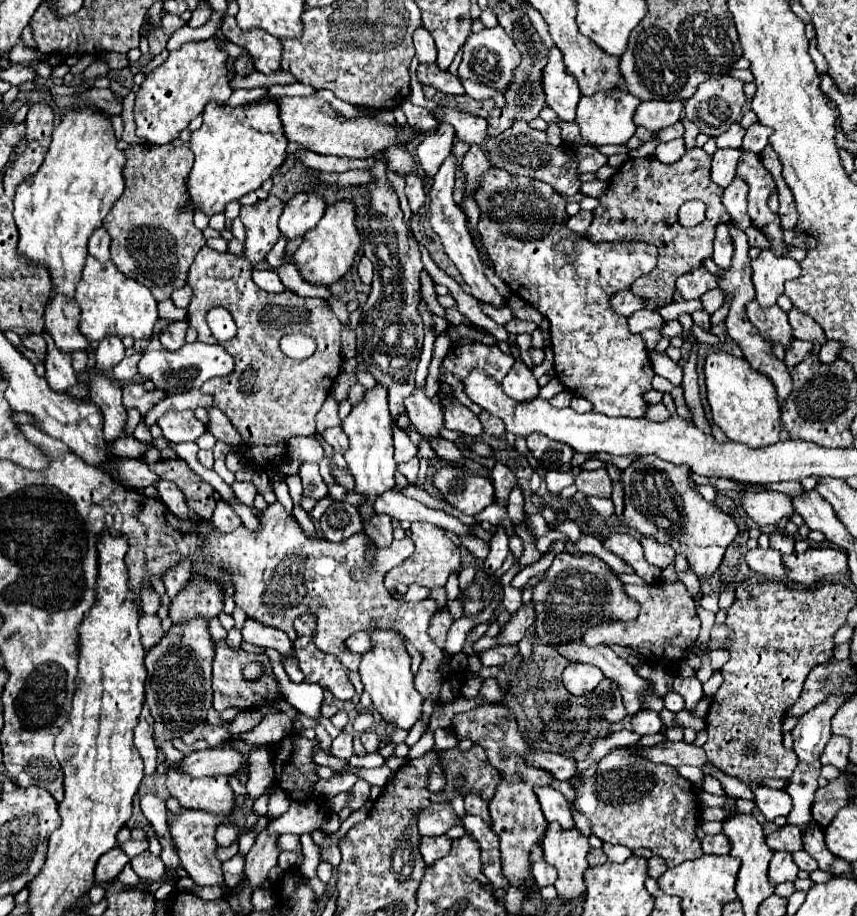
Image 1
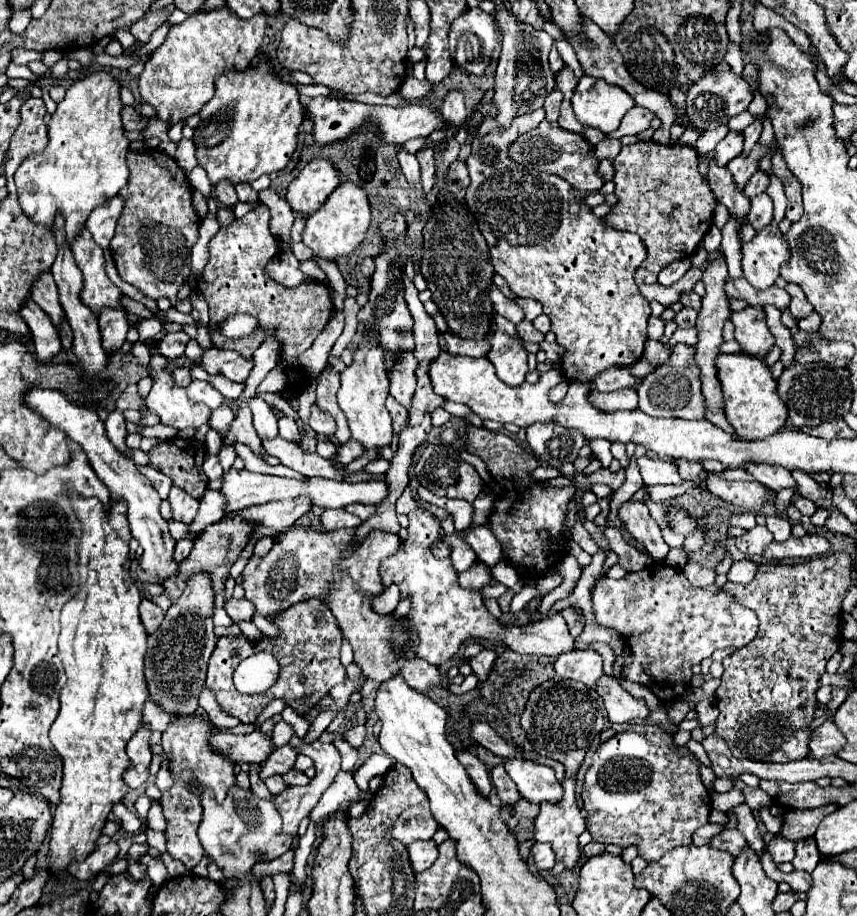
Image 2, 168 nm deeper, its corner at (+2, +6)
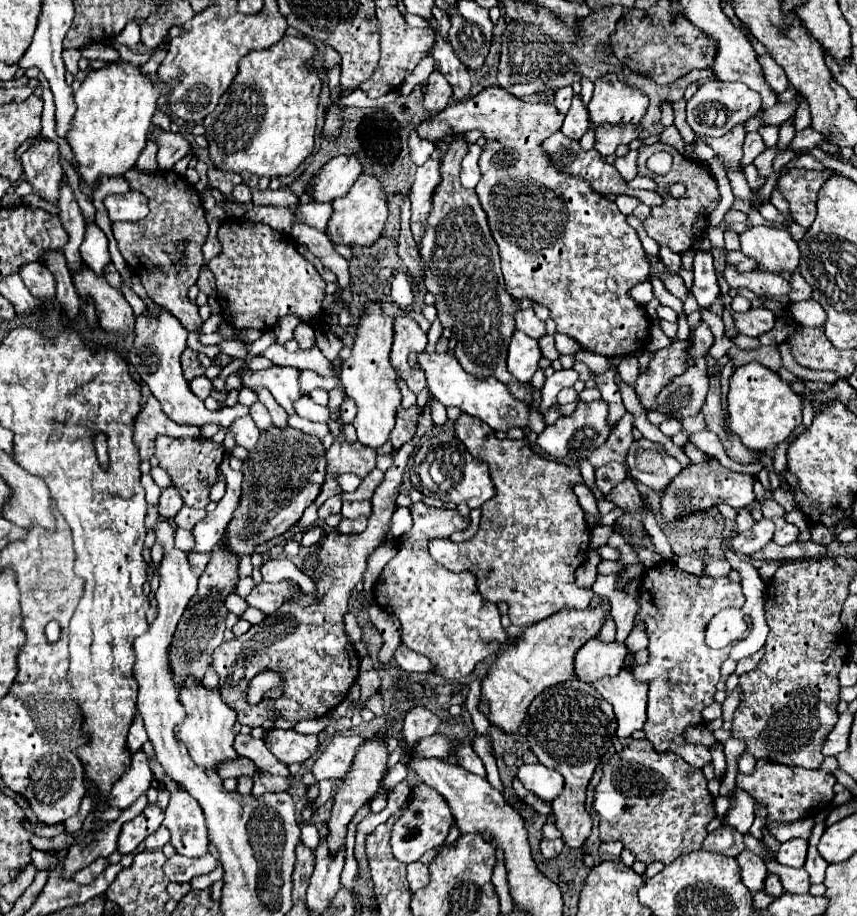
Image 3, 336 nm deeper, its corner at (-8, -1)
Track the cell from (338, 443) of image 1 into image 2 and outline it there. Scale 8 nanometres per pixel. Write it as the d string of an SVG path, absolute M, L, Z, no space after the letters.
M313 407L313 413L311 413L311 421L309 425L323 437L329 437L329 435L335 435L335 429L337 429L337 423L331 415L327 413L321 413L317 407Z

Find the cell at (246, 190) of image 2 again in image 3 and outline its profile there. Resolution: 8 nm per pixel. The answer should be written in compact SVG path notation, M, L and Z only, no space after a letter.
M239 184L239 186L235 186L231 196L233 196L233 200L235 200L235 202L239 202L239 204L243 204L243 206L251 204L251 190L249 190L245 184Z

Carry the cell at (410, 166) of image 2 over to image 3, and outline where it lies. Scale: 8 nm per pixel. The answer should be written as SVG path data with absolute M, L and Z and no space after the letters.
M417 130L409 134L409 150L415 166L421 166L429 160L429 140L421 140L421 136L417 136Z

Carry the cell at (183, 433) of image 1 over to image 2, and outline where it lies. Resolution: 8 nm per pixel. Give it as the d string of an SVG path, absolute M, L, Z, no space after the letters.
M151 349L151 371L153 377L153 389L147 395L147 407L149 411L157 413L163 425L169 425L173 429L199 429L203 423L207 423L211 409L207 405L193 403L187 397L187 391L177 387L173 383L173 377L169 371L165 371L165 359Z

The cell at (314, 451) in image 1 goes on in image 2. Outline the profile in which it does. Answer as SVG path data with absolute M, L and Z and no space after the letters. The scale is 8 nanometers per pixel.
M287 415L279 417L279 435L283 439L287 439L287 441L293 441L293 443L299 443L303 439L303 435L299 431L299 425L291 417L287 417Z

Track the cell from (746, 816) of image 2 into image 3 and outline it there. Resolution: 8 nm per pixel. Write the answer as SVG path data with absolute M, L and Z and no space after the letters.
M767 874L765 878L765 892L771 896L771 898L777 898L783 894L783 886L779 882L779 878L775 874Z

